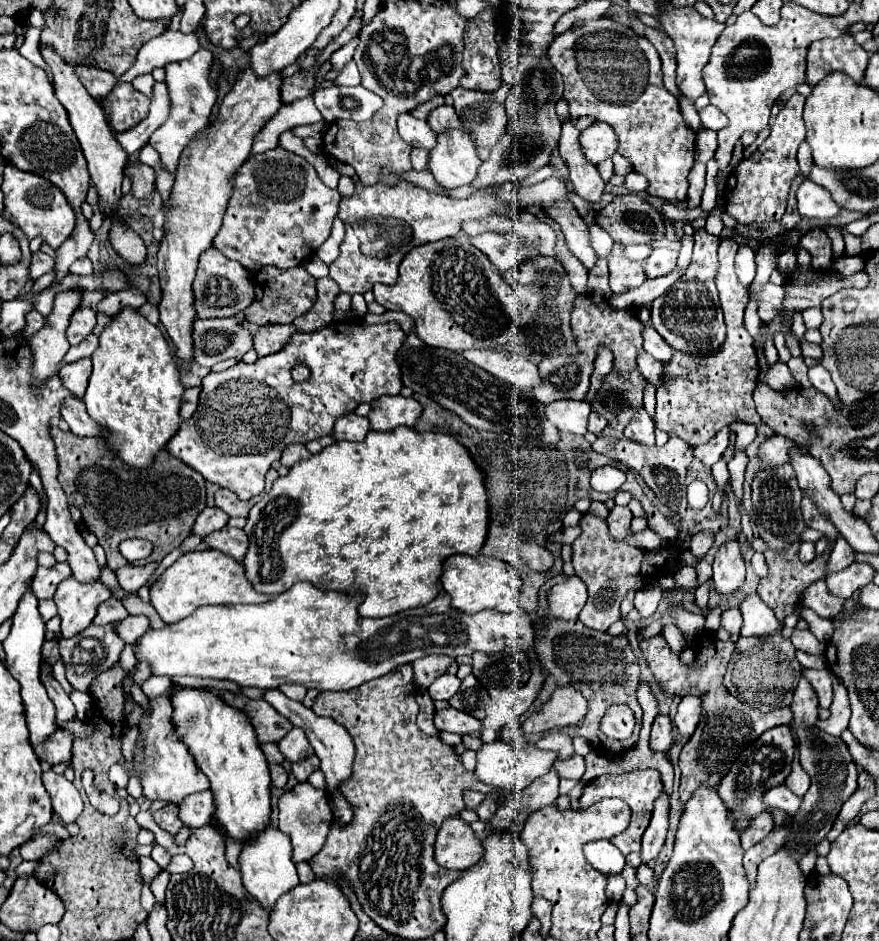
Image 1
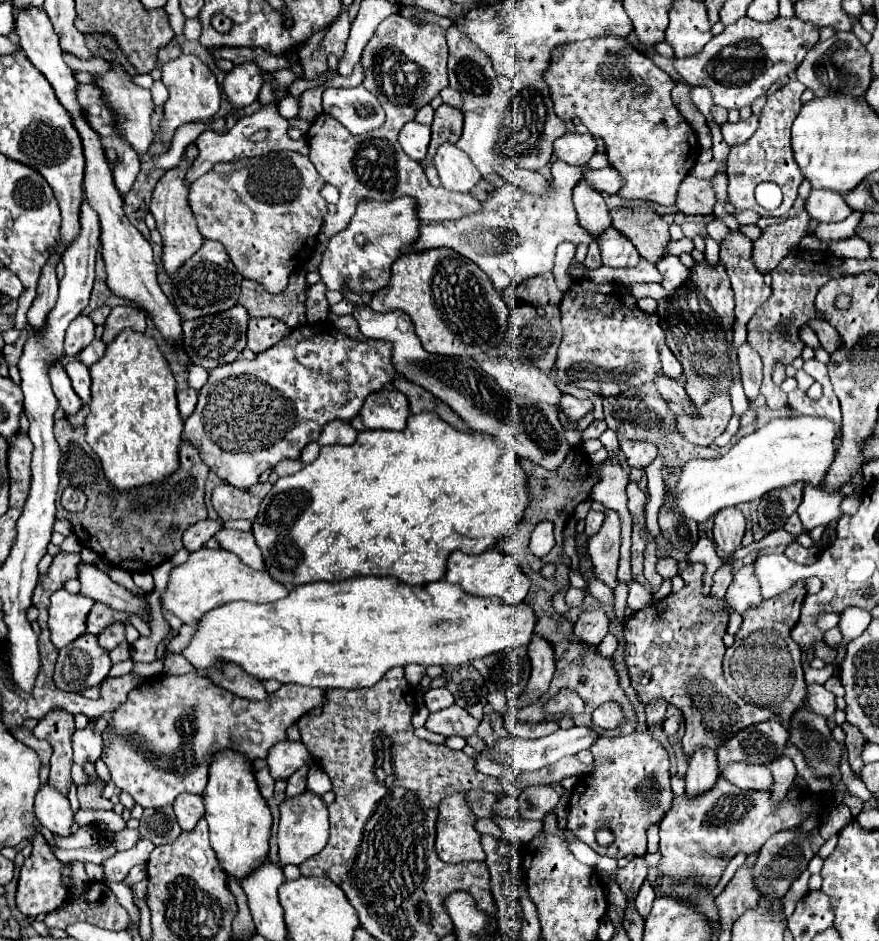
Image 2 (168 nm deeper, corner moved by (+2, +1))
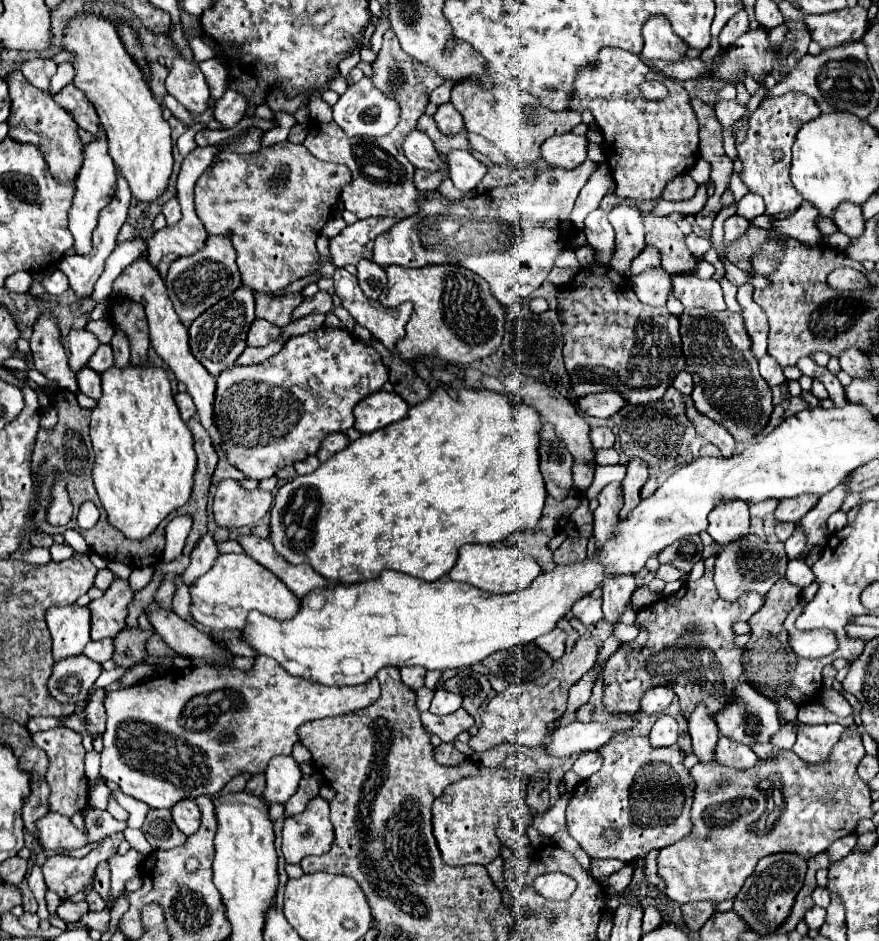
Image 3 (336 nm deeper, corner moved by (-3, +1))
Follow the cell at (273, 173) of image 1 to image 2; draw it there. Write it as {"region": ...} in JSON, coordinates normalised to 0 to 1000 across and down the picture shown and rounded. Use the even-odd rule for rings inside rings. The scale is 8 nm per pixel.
{"region":[[[320,159],[283,170],[263,170],[256,174],[245,174],[233,187],[224,189],[217,196],[215,215],[231,253],[251,257],[276,295],[292,298],[306,310],[315,312],[324,308],[329,291],[338,285],[345,285],[358,268],[361,249],[367,240],[367,230],[372,227],[372,215],[363,206],[367,196],[370,191],[365,191],[365,185],[349,166]]]}

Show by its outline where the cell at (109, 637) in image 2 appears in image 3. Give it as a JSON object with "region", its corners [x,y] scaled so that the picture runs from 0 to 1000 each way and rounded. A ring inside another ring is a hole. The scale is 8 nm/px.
{"region":[[[127,678],[125,680],[114,680],[114,682],[100,682],[96,689],[96,697],[102,701],[116,706],[127,699]]]}

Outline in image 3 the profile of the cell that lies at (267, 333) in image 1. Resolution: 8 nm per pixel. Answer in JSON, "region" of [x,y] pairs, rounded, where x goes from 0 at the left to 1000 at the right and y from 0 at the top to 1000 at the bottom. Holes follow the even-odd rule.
{"region":[[[291,338],[284,346],[284,353],[282,353],[282,361],[280,366],[282,368],[303,368],[307,366],[309,361],[314,361],[319,357],[319,349],[303,342],[303,340],[296,340]]]}

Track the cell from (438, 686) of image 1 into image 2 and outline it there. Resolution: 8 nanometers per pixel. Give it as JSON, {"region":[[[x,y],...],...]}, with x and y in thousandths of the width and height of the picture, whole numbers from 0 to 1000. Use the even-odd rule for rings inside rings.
{"region":[[[504,729],[504,731],[490,731],[484,740],[481,740],[481,746],[484,750],[490,755],[490,757],[497,757],[497,755],[504,755],[509,750],[515,748],[515,740],[513,735]]]}

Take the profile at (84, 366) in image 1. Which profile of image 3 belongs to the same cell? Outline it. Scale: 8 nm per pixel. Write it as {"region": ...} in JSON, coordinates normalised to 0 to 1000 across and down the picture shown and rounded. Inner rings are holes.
{"region":[[[98,389],[98,391],[93,391],[93,393],[89,395],[86,402],[89,402],[89,412],[91,412],[98,421],[102,421],[102,423],[107,423],[107,425],[111,425],[111,423],[116,421],[114,397],[105,395],[105,393]]]}

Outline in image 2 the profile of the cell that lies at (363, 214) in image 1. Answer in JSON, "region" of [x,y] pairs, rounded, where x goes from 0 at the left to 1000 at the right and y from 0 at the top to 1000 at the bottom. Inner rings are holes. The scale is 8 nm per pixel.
{"region":[[[456,208],[445,215],[408,213],[397,240],[374,255],[372,268],[363,281],[370,304],[374,308],[399,308],[404,312],[438,306],[445,298],[445,281],[477,253],[479,234],[474,230],[474,221],[474,213],[468,208]]]}

